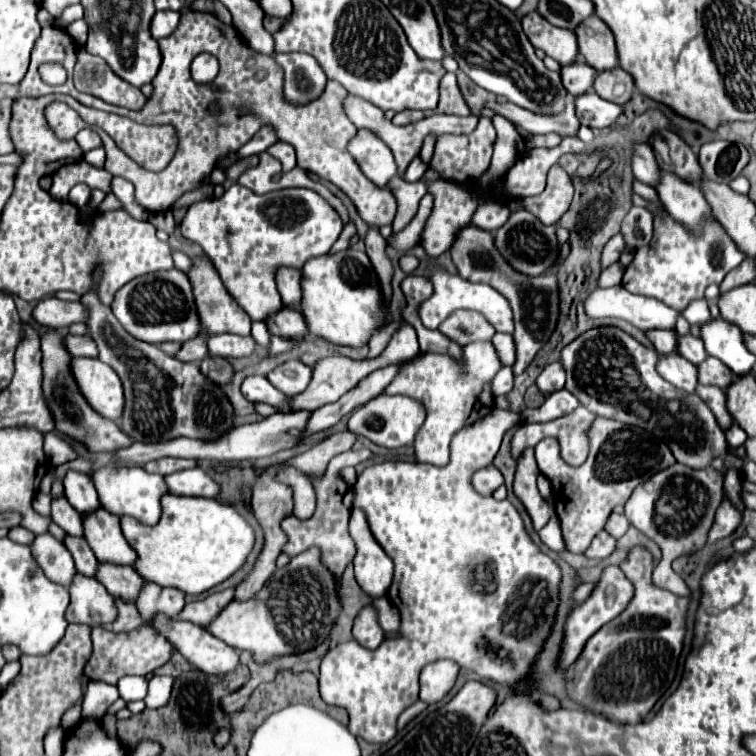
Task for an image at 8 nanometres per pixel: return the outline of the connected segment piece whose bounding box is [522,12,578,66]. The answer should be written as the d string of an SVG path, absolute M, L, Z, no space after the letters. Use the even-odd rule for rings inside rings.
M530 12L522 18L522 30L534 48L546 52L546 56L560 62L560 66L572 64L576 60L578 44L572 30L560 30L558 26L552 26L536 12Z

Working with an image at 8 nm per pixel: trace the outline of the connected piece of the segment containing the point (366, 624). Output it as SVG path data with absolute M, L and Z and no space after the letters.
M364 608L358 618L356 618L356 630L354 630L354 640L368 648L368 650L376 650L380 646L380 642L384 640L384 632L378 624L376 618L376 610L374 608Z

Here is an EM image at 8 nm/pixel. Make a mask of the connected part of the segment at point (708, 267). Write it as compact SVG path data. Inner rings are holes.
M632 194L632 206L646 208L654 218L652 242L648 248L634 252L634 260L622 278L622 286L632 294L650 296L674 310L684 310L690 300L704 298L706 286L720 284L724 276L744 260L744 252L736 246L736 242L714 216L704 220L704 234L694 236L684 228L684 224L680 226L680 222L670 218L668 212L658 210L656 204L644 200L638 194Z

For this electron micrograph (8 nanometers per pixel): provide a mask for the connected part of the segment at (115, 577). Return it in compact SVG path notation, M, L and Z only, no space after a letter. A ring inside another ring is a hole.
M100 562L96 576L94 576L100 584L106 586L106 590L114 596L114 598L124 598L124 600L136 600L136 594L140 592L140 586L144 584L142 576L136 574L136 570L132 566L114 566L114 564L106 564Z

